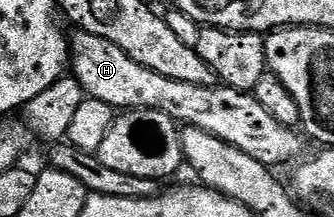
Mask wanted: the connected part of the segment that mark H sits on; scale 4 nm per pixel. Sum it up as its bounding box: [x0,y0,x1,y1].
[71,30,306,169]

